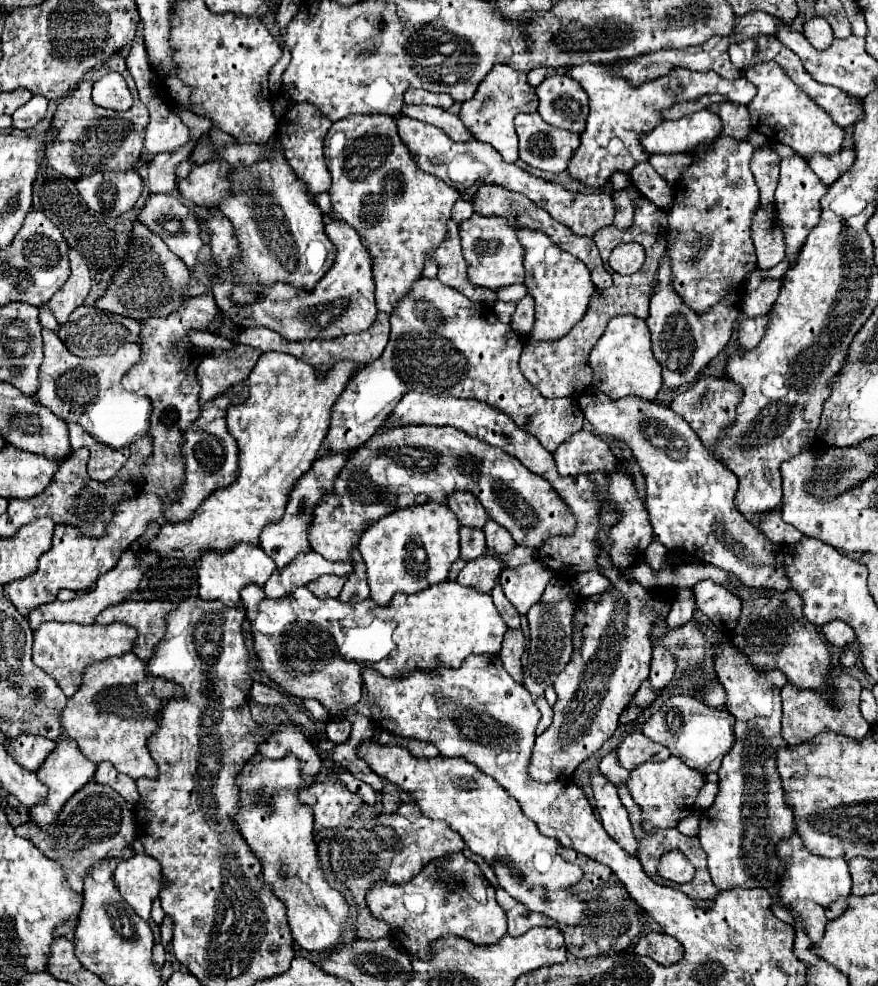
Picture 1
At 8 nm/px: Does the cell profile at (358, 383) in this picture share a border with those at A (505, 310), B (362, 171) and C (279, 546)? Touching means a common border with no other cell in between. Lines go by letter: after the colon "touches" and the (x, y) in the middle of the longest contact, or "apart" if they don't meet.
A: touches (497, 317)
B: touches (406, 296)
C: touches (340, 452)

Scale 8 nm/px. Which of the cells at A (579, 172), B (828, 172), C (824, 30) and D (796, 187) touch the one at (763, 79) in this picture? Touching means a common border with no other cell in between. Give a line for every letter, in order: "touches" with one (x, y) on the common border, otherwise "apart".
A: touches (754, 85)
B: touches (825, 154)
C: apart
D: touches (801, 154)

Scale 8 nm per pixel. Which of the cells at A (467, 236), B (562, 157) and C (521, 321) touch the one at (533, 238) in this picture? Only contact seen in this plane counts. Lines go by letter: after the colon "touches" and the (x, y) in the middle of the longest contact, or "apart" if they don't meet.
A: touches (523, 254)
B: apart
C: touches (534, 312)

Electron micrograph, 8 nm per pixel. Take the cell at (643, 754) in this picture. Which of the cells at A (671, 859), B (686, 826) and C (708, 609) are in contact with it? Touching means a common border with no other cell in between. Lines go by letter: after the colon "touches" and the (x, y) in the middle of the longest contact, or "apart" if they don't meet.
A: apart
B: apart
C: apart

